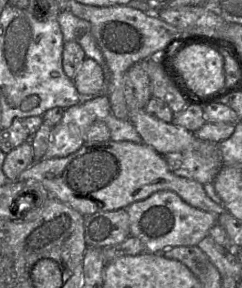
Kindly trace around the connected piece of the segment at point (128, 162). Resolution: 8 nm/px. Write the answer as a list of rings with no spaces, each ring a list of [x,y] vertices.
[[[129,141],[85,142],[76,152],[60,158],[41,159],[25,169],[16,180],[38,181],[55,198],[84,216],[127,208],[161,190],[177,193],[186,203],[217,216],[226,210],[205,192],[204,184],[175,175],[164,156],[151,146]]]

